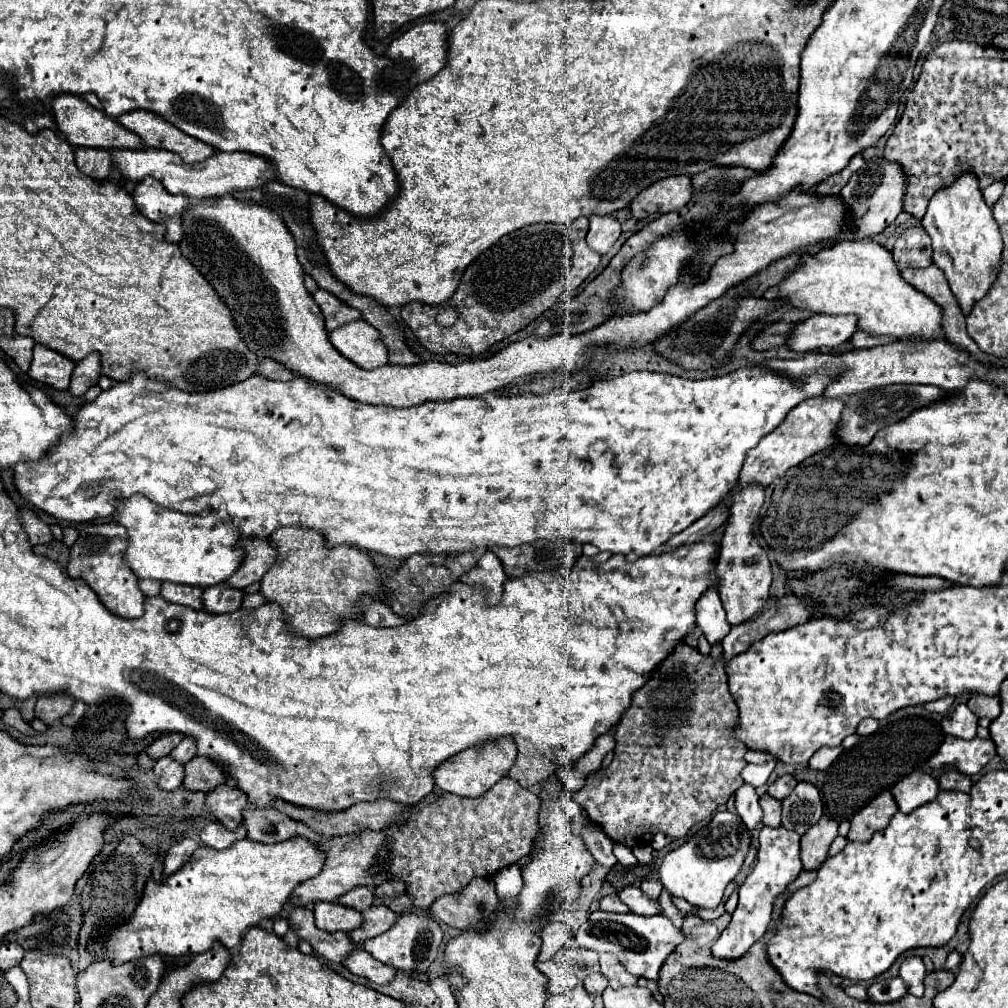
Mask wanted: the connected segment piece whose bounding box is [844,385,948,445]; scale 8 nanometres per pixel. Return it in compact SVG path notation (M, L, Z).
M888 385L888 387L878 387L878 389L864 391L864 393L856 393L848 397L846 401L848 409L844 409L844 443L868 445L880 429L906 419L910 413L922 407L944 401L946 397L948 393L934 385Z

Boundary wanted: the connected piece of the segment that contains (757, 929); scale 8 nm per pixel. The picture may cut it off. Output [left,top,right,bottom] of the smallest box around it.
[712,827,802,959]

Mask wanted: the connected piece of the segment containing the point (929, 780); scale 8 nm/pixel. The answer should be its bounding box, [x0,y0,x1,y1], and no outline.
[892,771,938,813]

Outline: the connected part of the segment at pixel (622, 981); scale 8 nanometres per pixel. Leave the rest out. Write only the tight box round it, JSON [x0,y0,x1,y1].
[600,953,638,989]

